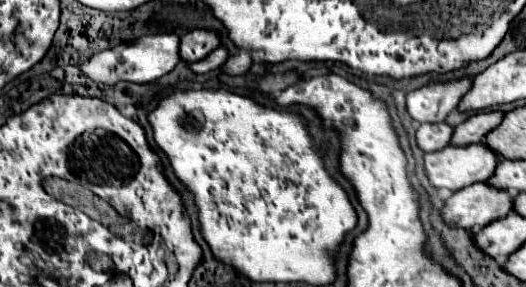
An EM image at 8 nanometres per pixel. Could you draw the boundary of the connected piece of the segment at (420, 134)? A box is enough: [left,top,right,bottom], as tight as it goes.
[416,121,454,153]

